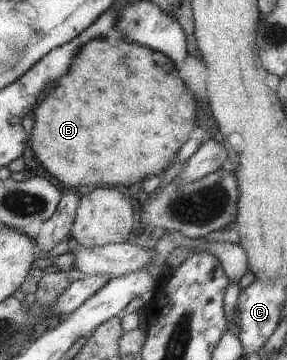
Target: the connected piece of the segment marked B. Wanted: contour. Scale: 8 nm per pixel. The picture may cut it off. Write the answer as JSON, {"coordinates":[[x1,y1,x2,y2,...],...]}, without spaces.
{"coordinates":[[97,37,91,39,82,49,73,57,67,73,55,81,55,87,49,91,49,95,45,95,43,101,39,101,39,105,35,107,35,127,31,131,29,137,29,145,35,153,35,157,39,159,39,163,45,169,57,178,65,189,70,187,80,191,92,189,93,187,113,186,117,187,120,184,129,186,131,183,143,181,148,175,157,175,167,170,178,150,191,138,193,130,197,126,195,95,191,95,191,91,185,93,185,83,179,77,175,63,163,53,157,52,148,46,141,46,132,41,126,41,124,38,113,43,108,37]]}

